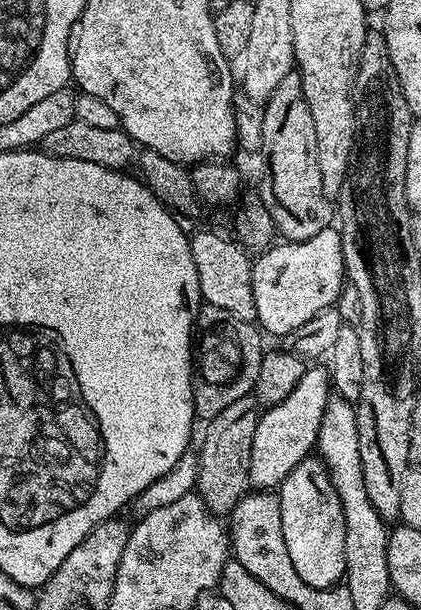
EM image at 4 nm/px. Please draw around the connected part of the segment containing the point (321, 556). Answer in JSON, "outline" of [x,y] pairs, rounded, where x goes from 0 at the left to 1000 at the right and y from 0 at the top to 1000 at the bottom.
{"outline":[[[760,751],[724,752],[701,769],[691,769],[686,780],[670,789],[665,803],[677,805],[667,818],[672,887],[682,887],[682,907],[691,907],[691,926],[701,926],[701,939],[710,939],[710,946],[720,946],[720,952],[741,962],[803,961],[819,939],[819,849],[781,770]]]}

